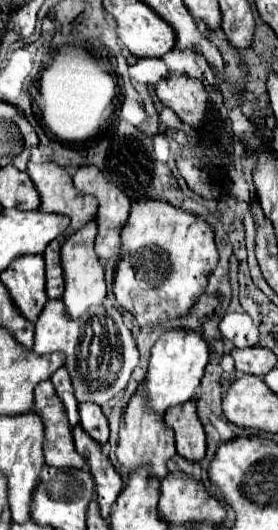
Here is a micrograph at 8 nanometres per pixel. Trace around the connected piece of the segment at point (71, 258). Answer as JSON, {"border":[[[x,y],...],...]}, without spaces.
{"border":[[[96,223],[82,227],[74,235],[70,235],[62,243],[62,269],[64,269],[64,305],[70,319],[80,319],[92,305],[102,305],[106,297],[106,283],[104,283],[104,269],[100,259],[94,253],[94,237],[96,237]]]}

